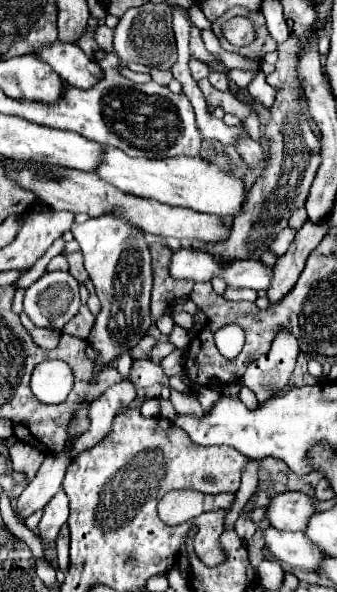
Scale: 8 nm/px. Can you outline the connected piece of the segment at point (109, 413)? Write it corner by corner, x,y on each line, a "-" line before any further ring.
129,379
113,385
103,395
99,395
99,399
95,399
91,403
91,407
89,407
91,427
89,427
87,433
83,433
81,437
73,439
71,457
77,457
81,451
97,445
109,433
113,417
123,407
127,407
135,397
137,397
137,389
135,389
135,385

